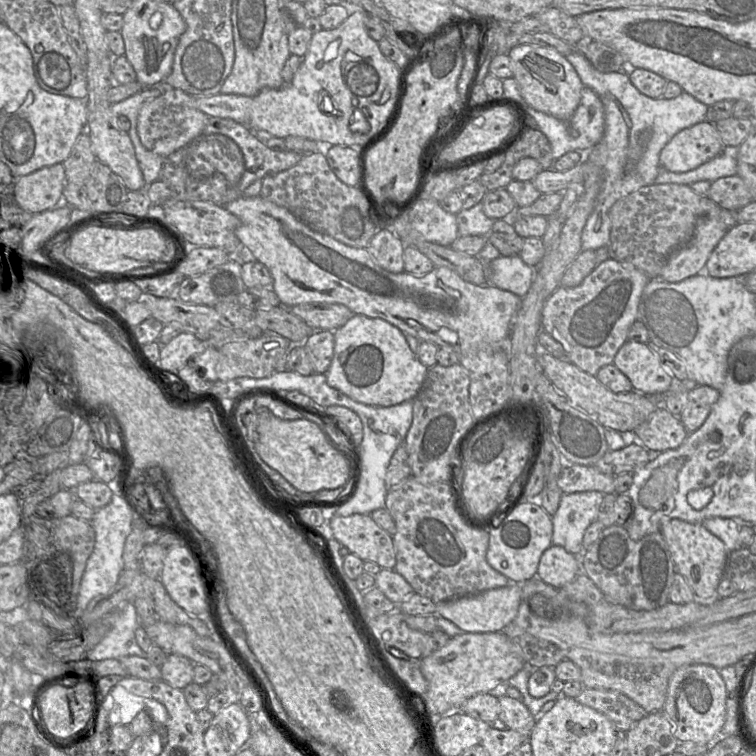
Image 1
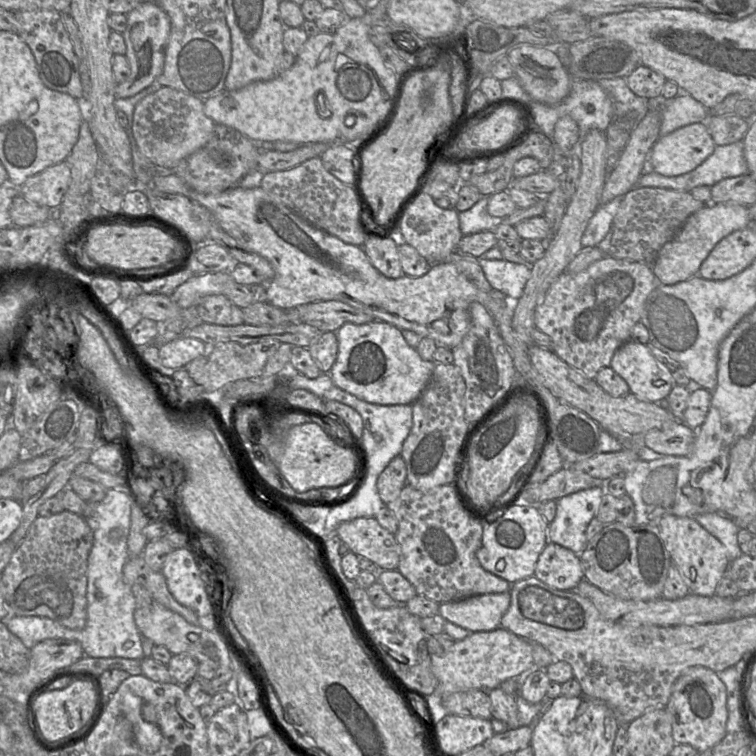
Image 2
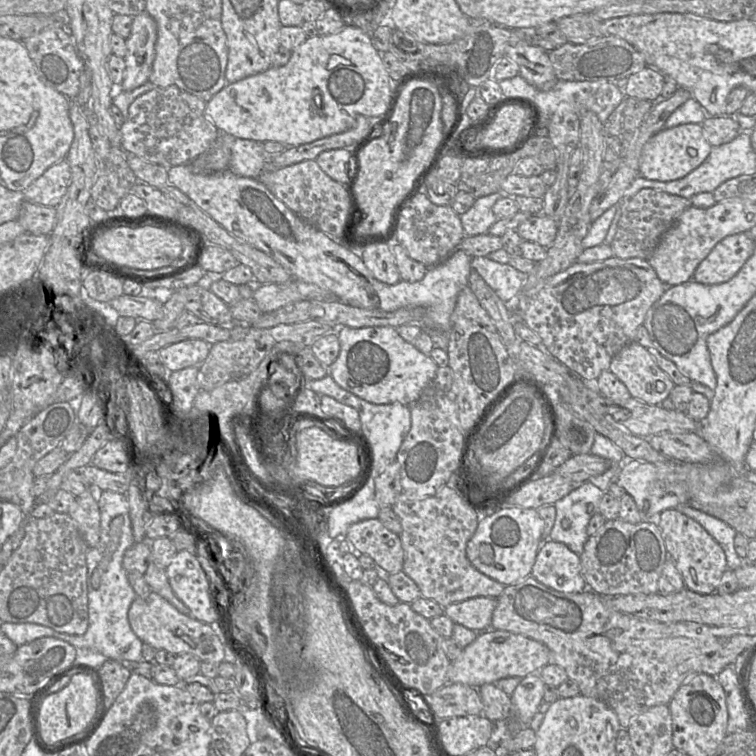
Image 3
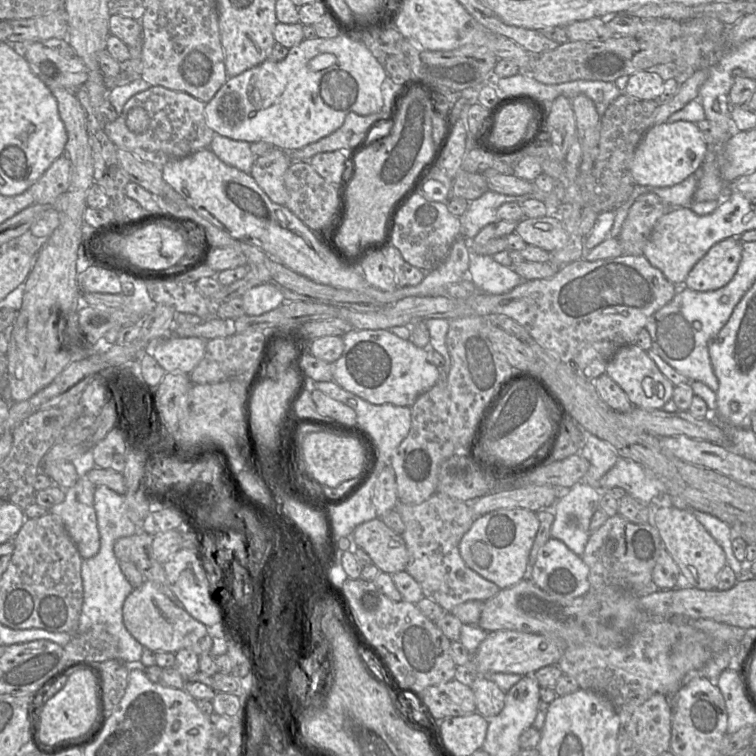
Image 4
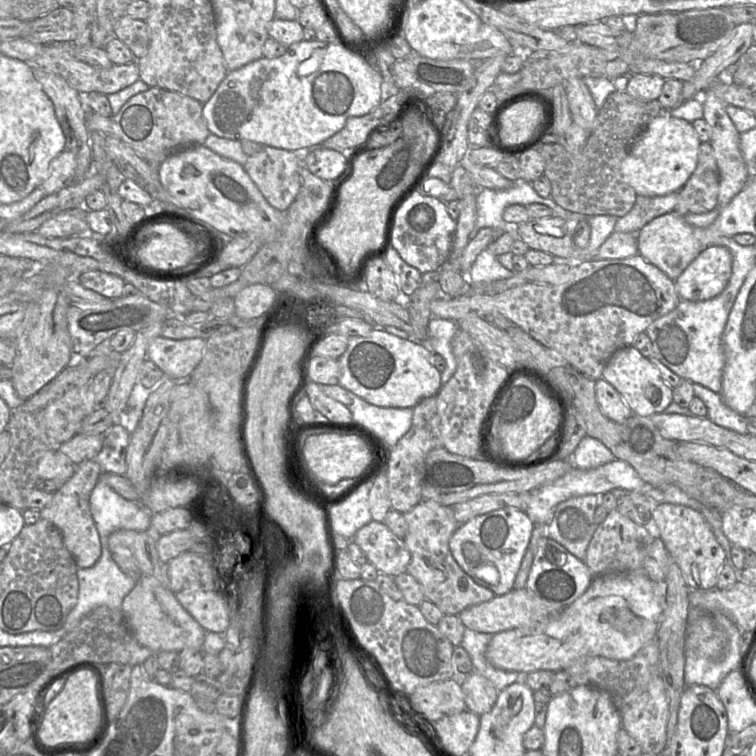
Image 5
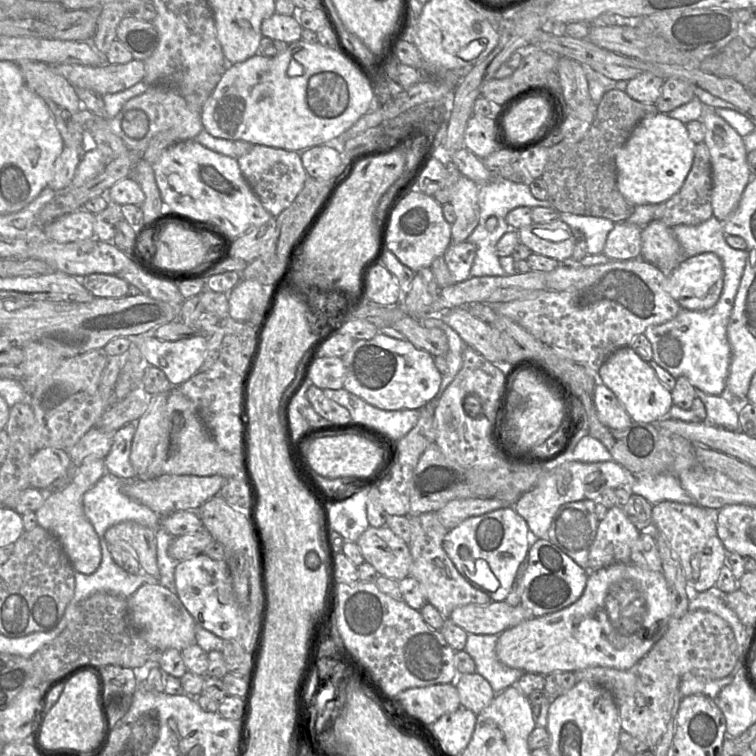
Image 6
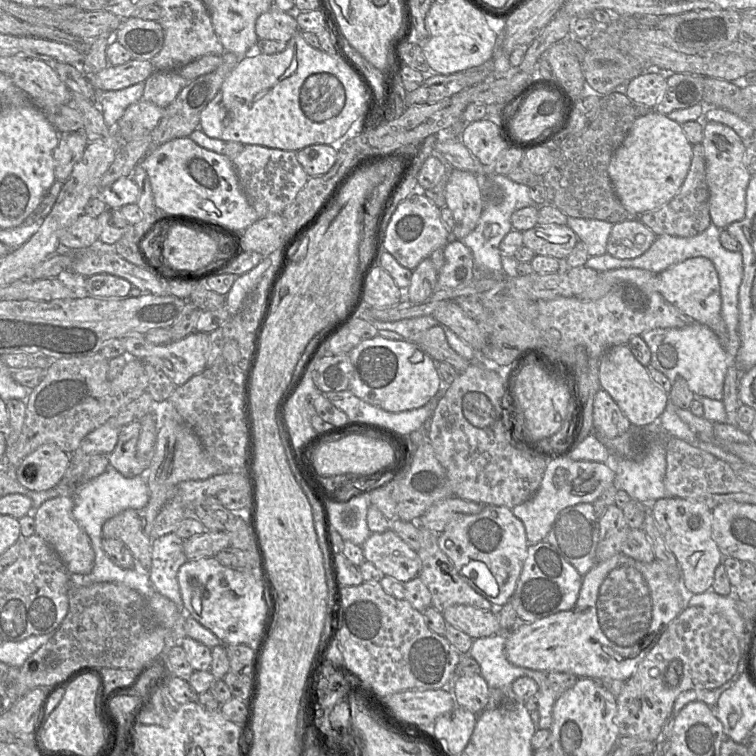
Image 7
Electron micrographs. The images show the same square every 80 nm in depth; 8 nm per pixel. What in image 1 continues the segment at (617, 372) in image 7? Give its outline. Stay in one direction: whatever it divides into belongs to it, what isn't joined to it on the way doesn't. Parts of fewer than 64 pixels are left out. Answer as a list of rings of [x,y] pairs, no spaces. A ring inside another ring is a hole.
[[[626,341],[617,351],[613,364],[629,378],[633,390],[644,395],[665,395],[673,384],[674,377],[648,343]]]

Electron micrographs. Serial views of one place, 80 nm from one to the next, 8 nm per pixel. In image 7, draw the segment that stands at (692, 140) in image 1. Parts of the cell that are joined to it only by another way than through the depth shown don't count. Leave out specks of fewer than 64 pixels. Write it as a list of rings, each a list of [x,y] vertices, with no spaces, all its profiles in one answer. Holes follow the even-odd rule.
[[[656,110],[633,122],[608,166],[614,191],[631,215],[658,209],[678,193],[691,165],[692,146],[682,125]]]

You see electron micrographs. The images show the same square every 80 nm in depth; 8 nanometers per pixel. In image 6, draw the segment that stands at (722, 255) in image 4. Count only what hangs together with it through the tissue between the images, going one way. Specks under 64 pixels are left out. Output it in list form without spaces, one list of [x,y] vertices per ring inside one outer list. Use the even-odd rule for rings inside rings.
[[[713,252],[690,257],[666,279],[666,291],[682,309],[703,311],[713,307],[723,288],[724,271]]]

